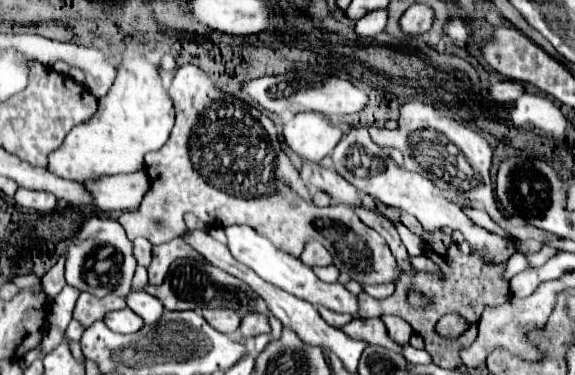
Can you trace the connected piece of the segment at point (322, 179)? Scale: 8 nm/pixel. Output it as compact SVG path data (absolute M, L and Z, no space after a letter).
M308 163L312 169L312 185L324 193L330 195L332 205L346 205L352 209L358 209L362 203L360 193L346 181L342 179L334 169L322 169L318 163Z

